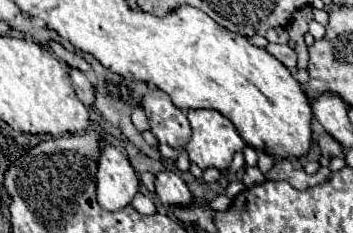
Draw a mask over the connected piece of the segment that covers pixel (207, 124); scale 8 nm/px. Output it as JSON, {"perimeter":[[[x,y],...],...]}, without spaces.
{"perimeter":[[[193,109],[193,111],[187,113],[187,117],[189,117],[189,123],[191,123],[191,129],[193,129],[191,139],[185,145],[191,163],[199,165],[201,169],[215,167],[219,171],[227,171],[227,167],[233,161],[233,155],[237,151],[245,149],[245,141],[237,133],[235,125],[227,117],[223,117],[219,111],[215,111],[215,109]]]}

